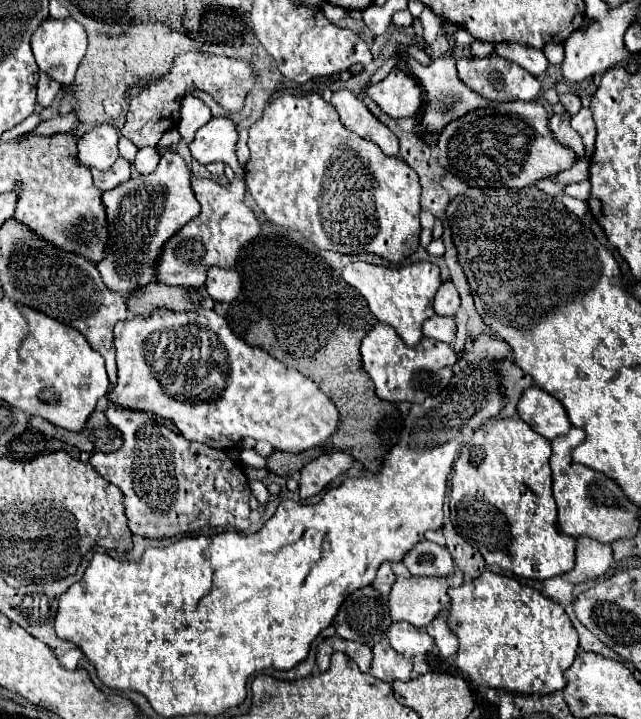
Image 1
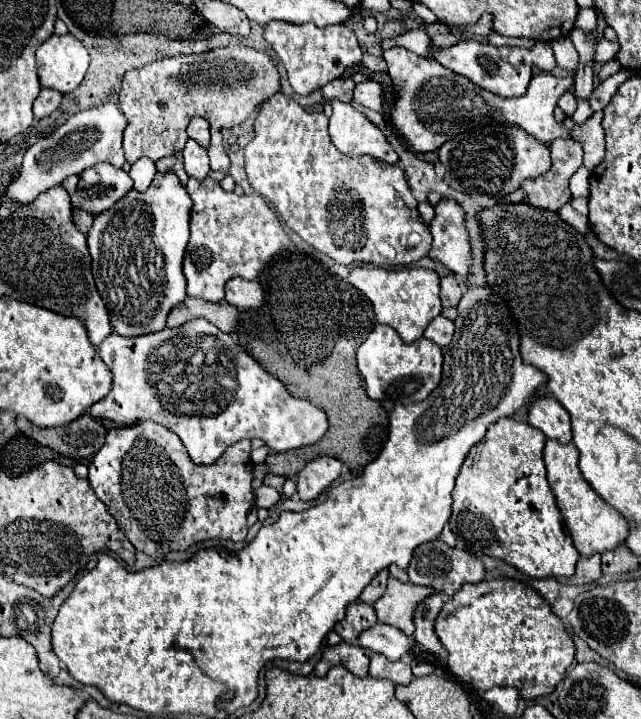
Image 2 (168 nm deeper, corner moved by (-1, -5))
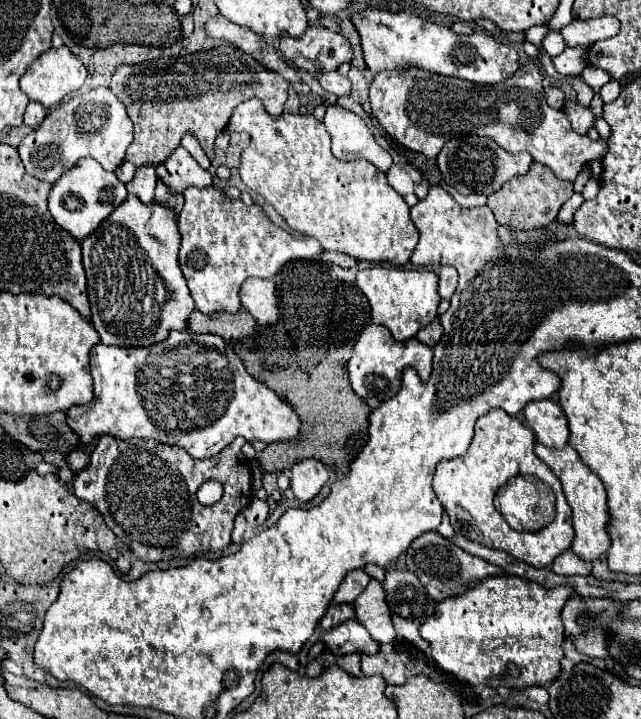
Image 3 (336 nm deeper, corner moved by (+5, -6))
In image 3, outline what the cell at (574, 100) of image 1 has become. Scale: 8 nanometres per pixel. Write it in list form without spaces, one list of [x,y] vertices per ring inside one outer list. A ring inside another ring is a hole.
[[[551,86],[551,88],[547,88],[545,92],[547,92],[547,102],[549,102],[549,106],[555,108],[555,110],[561,110],[561,108],[563,108],[563,102],[565,102],[563,90],[557,88],[557,86]]]

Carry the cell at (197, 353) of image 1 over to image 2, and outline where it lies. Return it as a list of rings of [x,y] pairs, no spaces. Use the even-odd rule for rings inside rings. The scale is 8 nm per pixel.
[[[195,319],[193,323],[185,323],[185,327],[165,329],[137,339],[125,339],[111,333],[99,345],[99,355],[111,369],[113,383],[109,395],[89,407],[89,415],[95,419],[109,419],[119,425],[155,421],[179,435],[191,461],[197,465],[215,463],[221,453],[239,439],[263,439],[273,451],[289,451],[313,445],[327,431],[327,415],[321,409],[305,399],[293,399],[281,381],[273,381],[273,377],[255,363],[255,359],[245,353],[231,335],[219,331],[209,321]]]

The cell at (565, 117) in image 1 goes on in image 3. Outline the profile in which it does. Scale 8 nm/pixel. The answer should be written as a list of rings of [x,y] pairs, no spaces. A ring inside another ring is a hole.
[[[531,164],[531,170],[523,176],[511,178],[507,184],[503,184],[501,190],[489,196],[487,206],[495,214],[495,220],[503,226],[511,226],[513,230],[535,230],[535,228],[545,228],[557,218],[559,208],[563,206],[565,200],[573,196],[573,184],[567,180],[559,180],[551,168],[545,164]]]

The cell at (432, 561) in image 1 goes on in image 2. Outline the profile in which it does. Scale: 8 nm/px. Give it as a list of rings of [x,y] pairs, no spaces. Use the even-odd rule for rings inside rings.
[[[441,539],[423,543],[415,549],[413,559],[407,567],[407,575],[409,581],[415,585],[427,585],[431,589],[435,589],[437,593],[445,593],[445,595],[453,595],[461,589],[463,583],[479,583],[487,577],[487,571],[481,563],[481,559],[477,559],[475,555],[471,555],[465,547],[449,547],[447,543],[443,543]]]

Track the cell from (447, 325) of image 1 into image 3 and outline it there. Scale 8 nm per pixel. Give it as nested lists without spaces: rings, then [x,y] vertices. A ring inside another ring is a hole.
[[[435,318],[431,324],[421,328],[421,332],[417,332],[417,340],[431,346],[431,348],[441,340],[441,336],[443,336],[443,326],[441,326],[439,318]]]

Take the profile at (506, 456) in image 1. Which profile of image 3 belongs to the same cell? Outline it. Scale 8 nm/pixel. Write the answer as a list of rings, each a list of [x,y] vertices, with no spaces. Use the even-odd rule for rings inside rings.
[[[497,408],[489,410],[475,424],[475,436],[467,454],[455,460],[441,462],[437,466],[437,472],[433,478],[433,492],[435,496],[439,496],[439,502],[449,514],[451,526],[455,528],[457,536],[465,536],[487,548],[503,550],[511,554],[515,560],[521,560],[529,566],[549,568],[561,552],[571,548],[571,542],[573,542],[571,508],[563,496],[559,480],[549,472],[547,464],[543,464],[535,456],[533,446],[535,446],[535,434],[529,428],[525,428],[519,420],[515,420],[503,410],[497,410]],[[517,476],[535,476],[543,480],[553,490],[553,494],[557,494],[555,520],[537,532],[513,530],[503,520],[501,512],[493,506],[493,494],[497,494],[501,486],[505,486],[511,478],[517,478]]]

